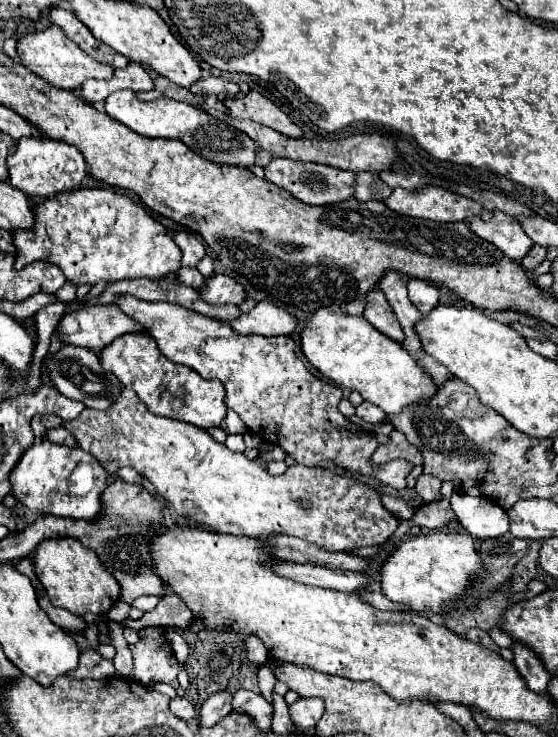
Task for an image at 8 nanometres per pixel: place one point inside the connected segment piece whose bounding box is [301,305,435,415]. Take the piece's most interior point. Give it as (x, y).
(349, 351)

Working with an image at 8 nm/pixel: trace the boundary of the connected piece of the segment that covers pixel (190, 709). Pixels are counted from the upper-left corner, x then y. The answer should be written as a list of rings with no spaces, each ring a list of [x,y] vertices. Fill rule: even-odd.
[[[181,697],[171,699],[169,709],[171,709],[173,715],[177,715],[177,717],[183,719],[183,721],[191,721],[191,719],[195,717],[195,707],[193,707],[187,699],[181,699]]]

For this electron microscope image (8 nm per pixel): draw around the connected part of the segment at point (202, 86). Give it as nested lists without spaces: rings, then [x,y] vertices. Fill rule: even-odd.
[[[209,77],[209,79],[201,79],[199,83],[195,83],[195,87],[191,87],[191,91],[197,93],[197,95],[235,97],[239,93],[239,85],[223,81],[223,79],[217,79],[217,77]]]

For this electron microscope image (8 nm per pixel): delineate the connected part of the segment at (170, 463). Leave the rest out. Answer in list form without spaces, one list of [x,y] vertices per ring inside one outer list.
[[[123,389],[123,395],[119,395],[111,409],[85,409],[81,419],[77,419],[75,423],[63,423],[63,427],[73,431],[79,447],[97,457],[97,461],[103,465],[103,469],[109,471],[109,475],[113,475],[121,467],[133,467],[155,485],[155,491],[163,499],[167,499],[179,515],[203,523],[217,533],[247,537],[291,535],[311,543],[319,543],[321,547],[327,547],[331,551],[353,551],[359,547],[385,543],[399,525],[399,519],[383,507],[381,491],[377,487],[361,479],[337,475],[331,469],[311,469],[303,465],[293,465],[281,477],[273,477],[267,473],[267,469],[263,469],[263,463],[251,461],[243,453],[227,449],[223,443],[217,443],[205,429],[151,415],[145,403],[131,389]]]

